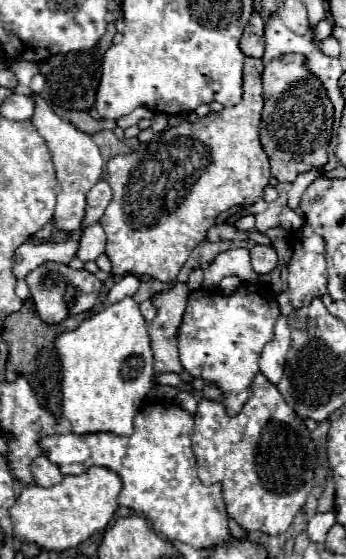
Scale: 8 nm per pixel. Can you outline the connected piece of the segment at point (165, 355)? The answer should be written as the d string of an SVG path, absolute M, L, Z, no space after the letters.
M174 284L168 290L160 290L150 298L156 308L154 320L148 324L154 352L154 370L156 372L182 372L178 358L178 326L182 322L182 312L188 302L188 288Z

